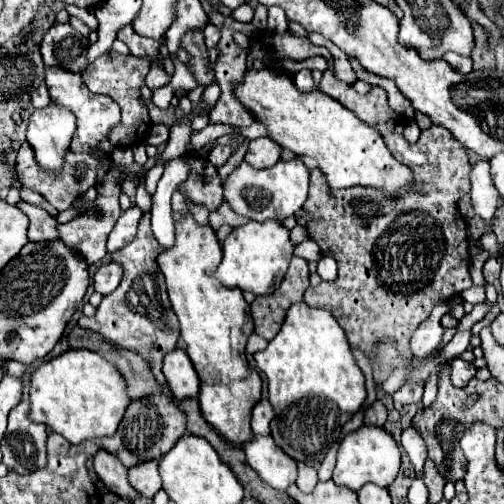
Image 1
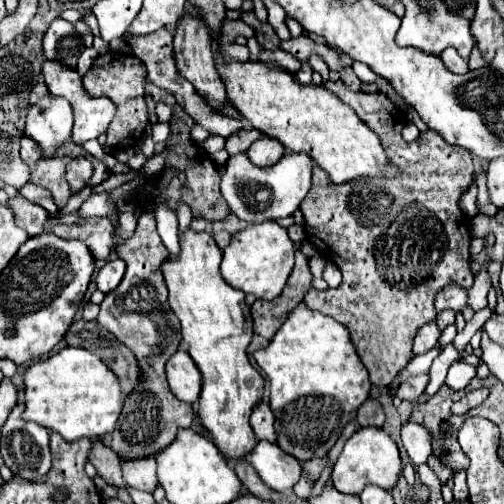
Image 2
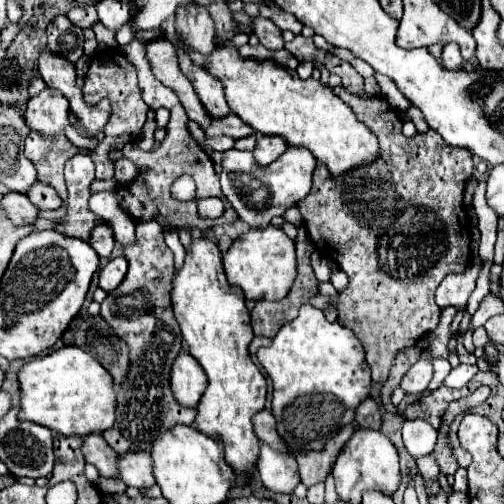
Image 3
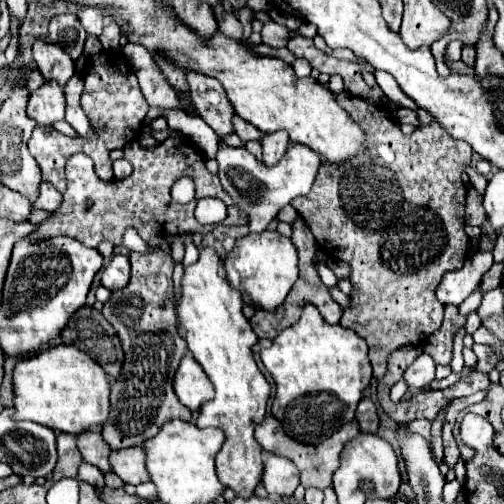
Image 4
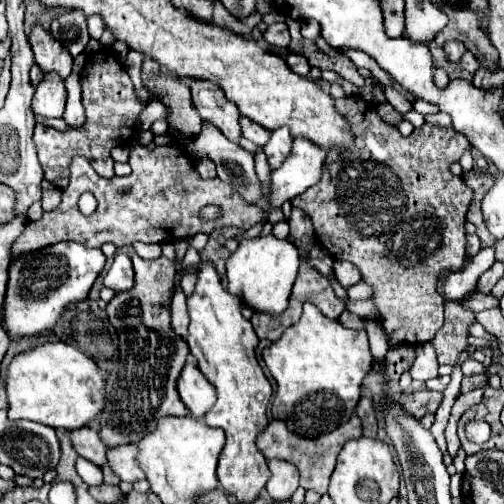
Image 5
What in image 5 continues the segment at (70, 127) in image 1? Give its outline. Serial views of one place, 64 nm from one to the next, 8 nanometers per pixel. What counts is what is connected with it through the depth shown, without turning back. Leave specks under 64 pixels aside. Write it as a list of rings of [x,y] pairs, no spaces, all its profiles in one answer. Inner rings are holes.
[[[48,74],[36,86],[36,94],[32,98],[32,112],[36,116],[62,116],[66,104],[66,88],[58,74]]]

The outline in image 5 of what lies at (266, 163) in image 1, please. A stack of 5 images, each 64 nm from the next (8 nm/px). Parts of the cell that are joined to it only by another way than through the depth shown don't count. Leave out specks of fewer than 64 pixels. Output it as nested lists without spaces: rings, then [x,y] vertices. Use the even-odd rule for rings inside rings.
[[[278,128],[276,132],[272,132],[268,144],[264,146],[270,168],[278,168],[282,160],[290,154],[290,148],[292,148],[292,136],[288,128]]]

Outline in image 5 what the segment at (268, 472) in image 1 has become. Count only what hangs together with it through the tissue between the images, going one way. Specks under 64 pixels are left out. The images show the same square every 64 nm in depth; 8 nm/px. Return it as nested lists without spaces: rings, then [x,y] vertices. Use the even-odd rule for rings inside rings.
[[[268,460],[268,468],[272,472],[270,480],[266,482],[266,490],[274,500],[288,500],[294,490],[298,488],[298,472],[294,464],[286,460]]]

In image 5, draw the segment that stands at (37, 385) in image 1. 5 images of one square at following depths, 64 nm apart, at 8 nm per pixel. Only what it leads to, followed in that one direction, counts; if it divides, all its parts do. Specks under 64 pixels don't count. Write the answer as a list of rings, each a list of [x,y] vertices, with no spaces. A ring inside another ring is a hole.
[[[48,342],[36,346],[26,354],[18,354],[8,366],[6,390],[8,390],[8,404],[10,404],[8,408],[10,420],[32,420],[52,428],[64,428],[68,432],[76,428],[84,428],[90,420],[98,418],[106,404],[104,376],[100,374],[96,362],[86,354],[82,354],[76,346],[70,346],[66,342],[54,342],[54,344]]]

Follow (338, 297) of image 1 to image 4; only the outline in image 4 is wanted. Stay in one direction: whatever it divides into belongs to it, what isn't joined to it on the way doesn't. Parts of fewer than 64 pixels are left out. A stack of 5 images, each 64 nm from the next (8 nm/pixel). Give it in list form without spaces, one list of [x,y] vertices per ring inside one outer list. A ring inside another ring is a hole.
[[[350,92],[336,94],[336,100],[352,120],[364,128],[368,150],[340,166],[322,164],[310,194],[292,200],[292,206],[312,230],[318,248],[322,248],[328,258],[342,260],[350,266],[350,282],[354,290],[350,294],[350,306],[342,312],[340,324],[358,332],[358,336],[368,342],[374,378],[382,380],[388,356],[394,350],[426,342],[426,338],[442,324],[444,306],[434,296],[436,286],[446,272],[464,266],[470,248],[470,238],[464,232],[464,176],[466,166],[472,162],[472,148],[462,140],[452,140],[434,122],[404,136],[398,120],[394,120],[384,108],[352,96]]]

